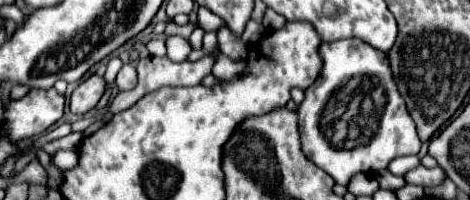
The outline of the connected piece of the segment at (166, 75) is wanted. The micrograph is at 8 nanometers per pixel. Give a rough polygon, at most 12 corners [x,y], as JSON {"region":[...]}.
{"region":[[216,54],[196,62],[168,56],[138,60],[138,84],[118,92],[108,112],[118,114],[162,86],[196,86],[212,74]]}

